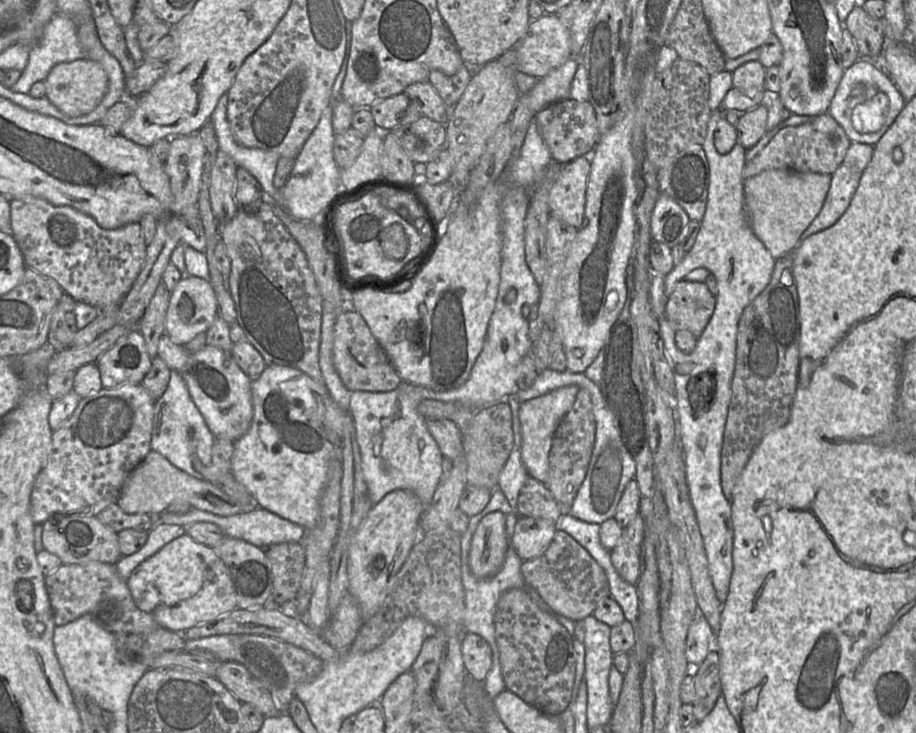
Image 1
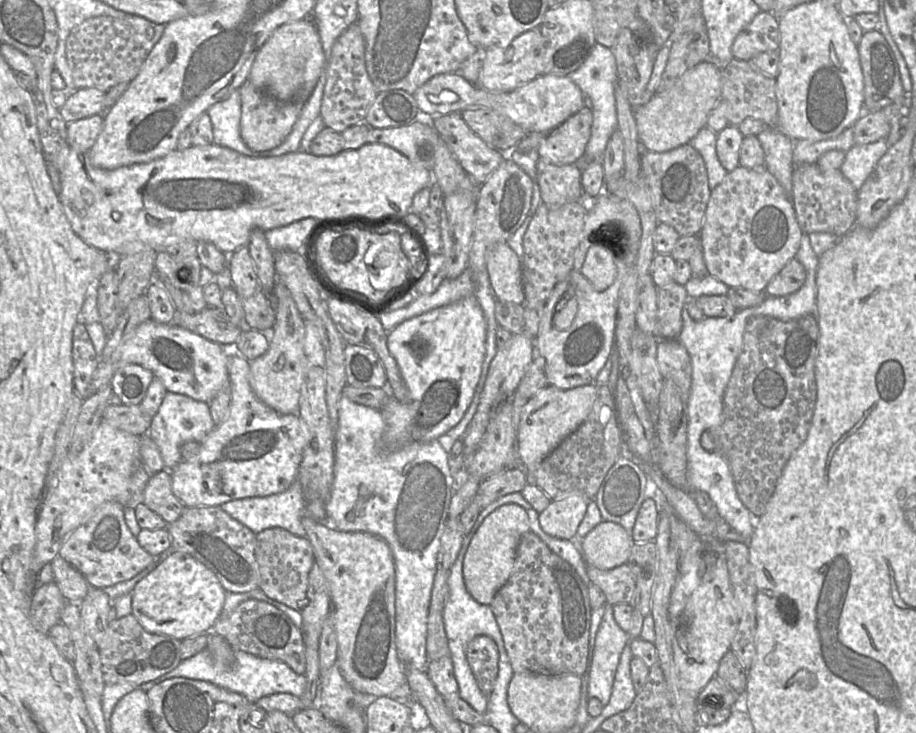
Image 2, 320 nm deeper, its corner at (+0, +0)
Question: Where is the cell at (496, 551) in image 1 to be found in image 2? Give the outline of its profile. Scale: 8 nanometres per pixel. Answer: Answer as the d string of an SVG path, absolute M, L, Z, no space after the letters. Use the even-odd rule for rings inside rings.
M518 504L502 505L484 519L474 534L463 561L464 583L475 601L482 605L492 603L512 574L519 541L528 531L530 524L527 512Z

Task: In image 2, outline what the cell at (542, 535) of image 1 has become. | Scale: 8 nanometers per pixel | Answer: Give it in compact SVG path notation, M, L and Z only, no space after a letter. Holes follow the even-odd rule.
M565 495L552 500L539 513L541 529L554 538L576 540L577 529L585 516L589 501L580 495Z

